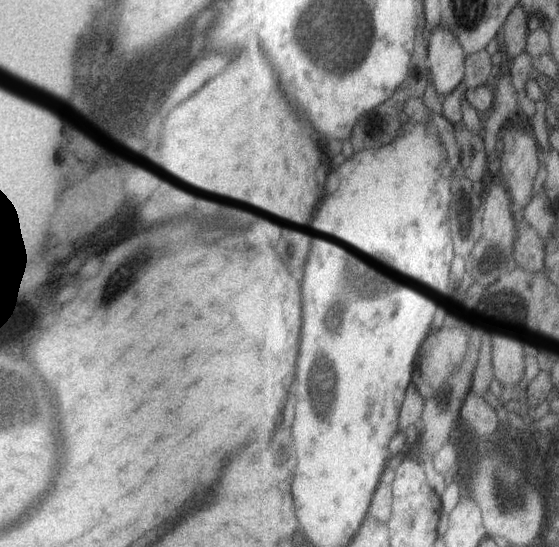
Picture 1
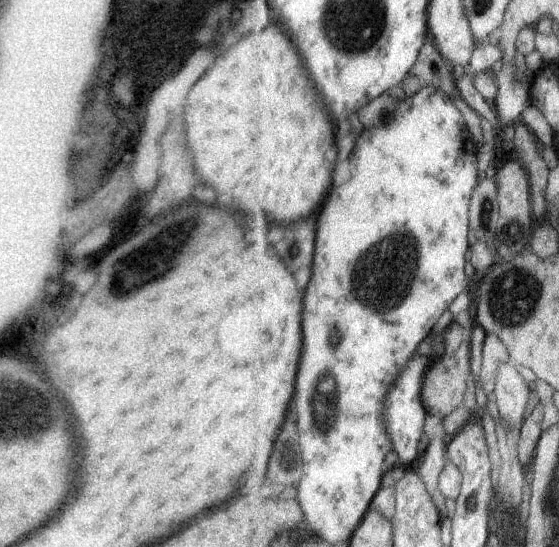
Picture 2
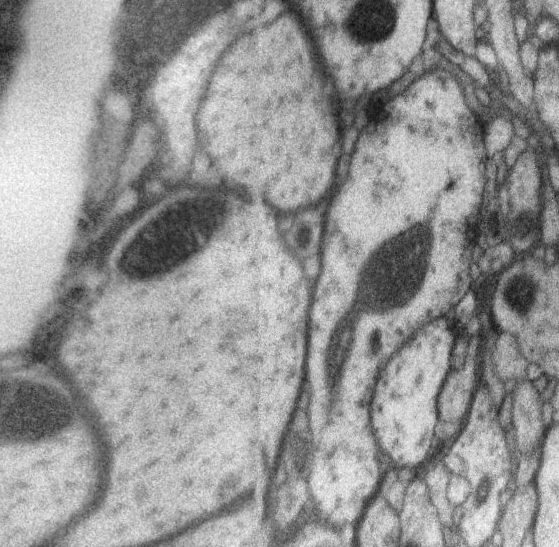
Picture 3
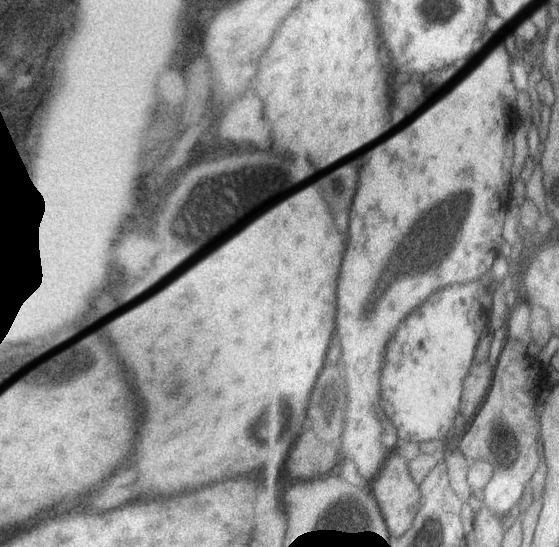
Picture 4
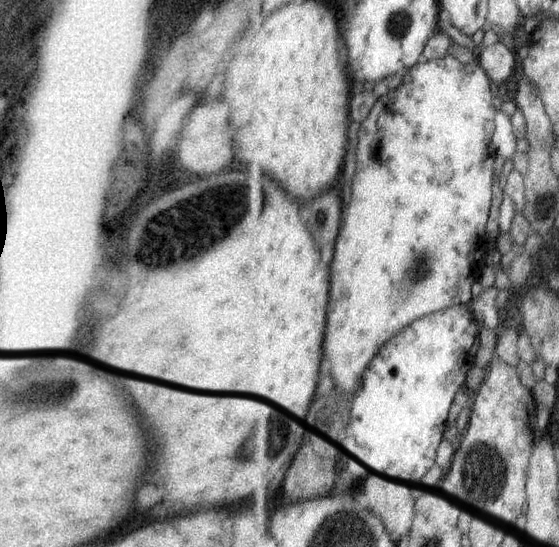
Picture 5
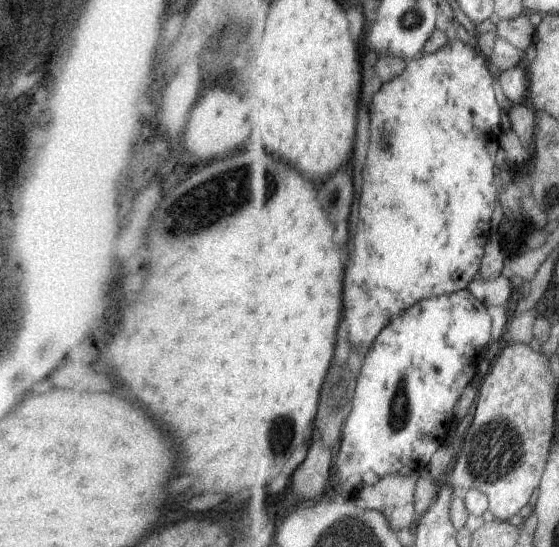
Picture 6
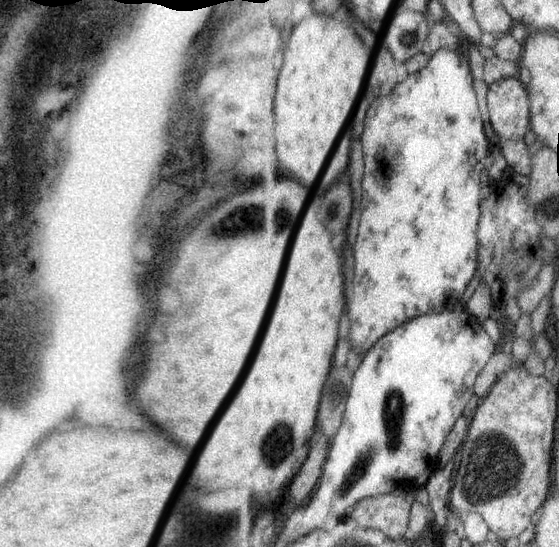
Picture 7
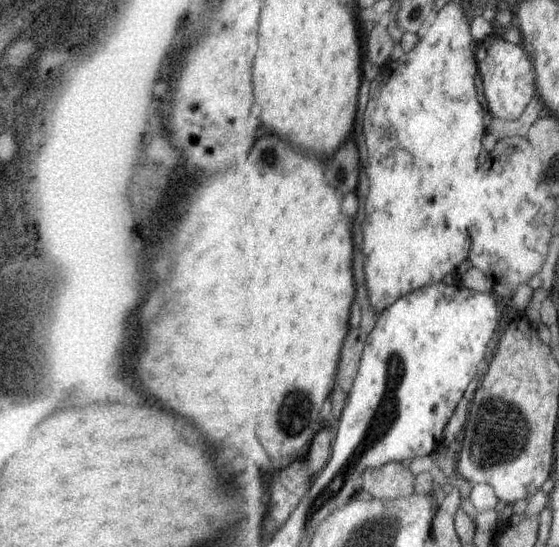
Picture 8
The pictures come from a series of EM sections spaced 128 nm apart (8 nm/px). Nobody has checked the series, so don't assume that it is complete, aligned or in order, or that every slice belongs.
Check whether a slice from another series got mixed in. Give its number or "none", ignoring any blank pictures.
none

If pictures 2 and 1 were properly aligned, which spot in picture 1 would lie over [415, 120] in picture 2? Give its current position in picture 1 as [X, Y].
[410, 131]

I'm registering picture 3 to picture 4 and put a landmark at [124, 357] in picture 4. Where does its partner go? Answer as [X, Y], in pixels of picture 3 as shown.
[110, 404]

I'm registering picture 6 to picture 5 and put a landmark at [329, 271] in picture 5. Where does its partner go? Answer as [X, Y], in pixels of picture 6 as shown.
[333, 260]

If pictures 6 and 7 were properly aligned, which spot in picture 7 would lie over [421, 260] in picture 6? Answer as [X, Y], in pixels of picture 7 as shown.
[409, 282]

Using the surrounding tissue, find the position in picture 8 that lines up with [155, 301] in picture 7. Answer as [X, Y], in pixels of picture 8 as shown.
[134, 272]

